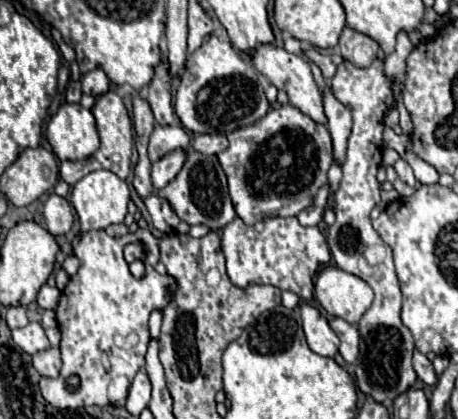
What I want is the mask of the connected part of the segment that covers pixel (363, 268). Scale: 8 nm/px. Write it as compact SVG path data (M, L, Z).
M375 59L369 67L361 69L343 61L337 65L337 73L331 79L331 91L339 103L343 103L353 115L353 133L349 137L347 159L343 163L343 179L335 193L337 221L329 227L327 243L337 267L347 273L361 277L375 293L371 309L359 321L361 351L355 363L357 387L371 395L375 401L385 403L393 401L397 395L407 391L417 375L411 365L413 355L413 337L411 331L401 321L401 289L393 267L391 249L371 227L371 209L381 201L377 169L381 165L383 151L383 117L393 107L391 85L383 73L383 59Z

